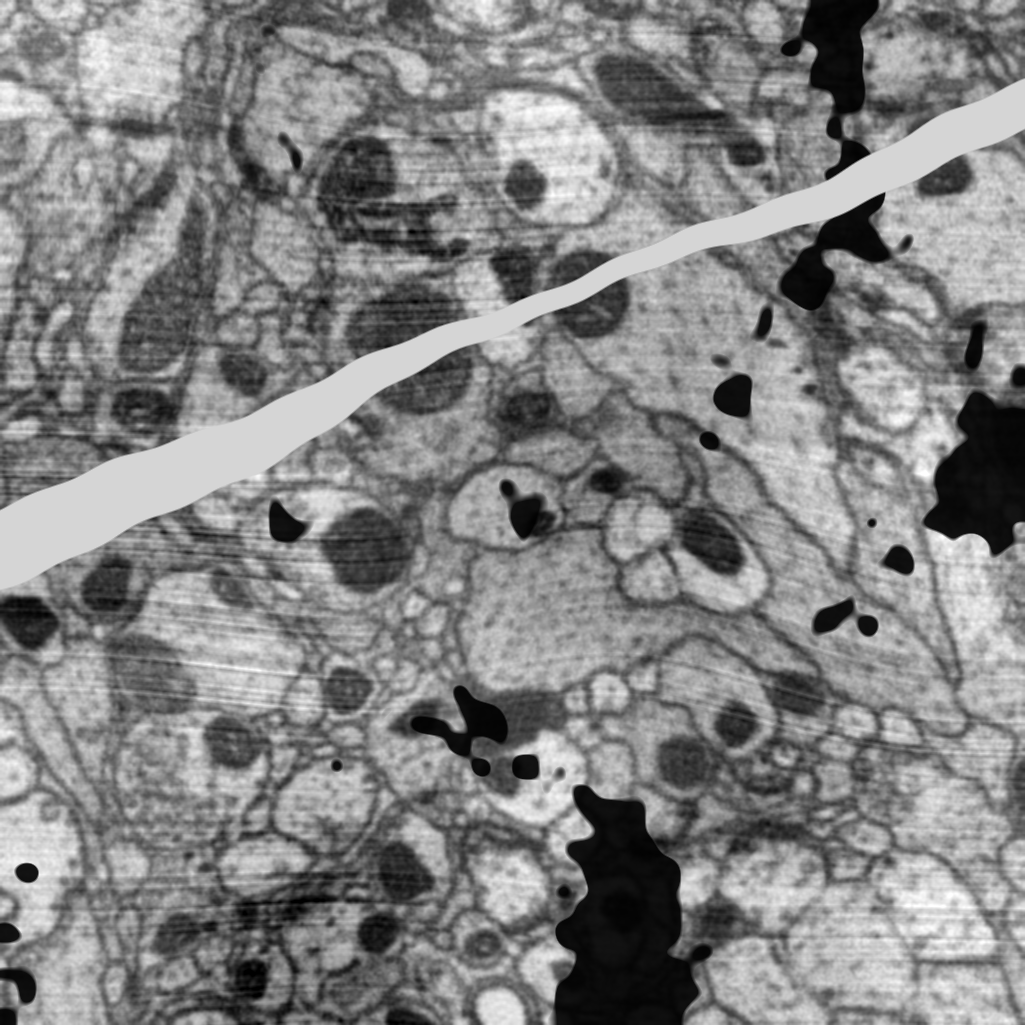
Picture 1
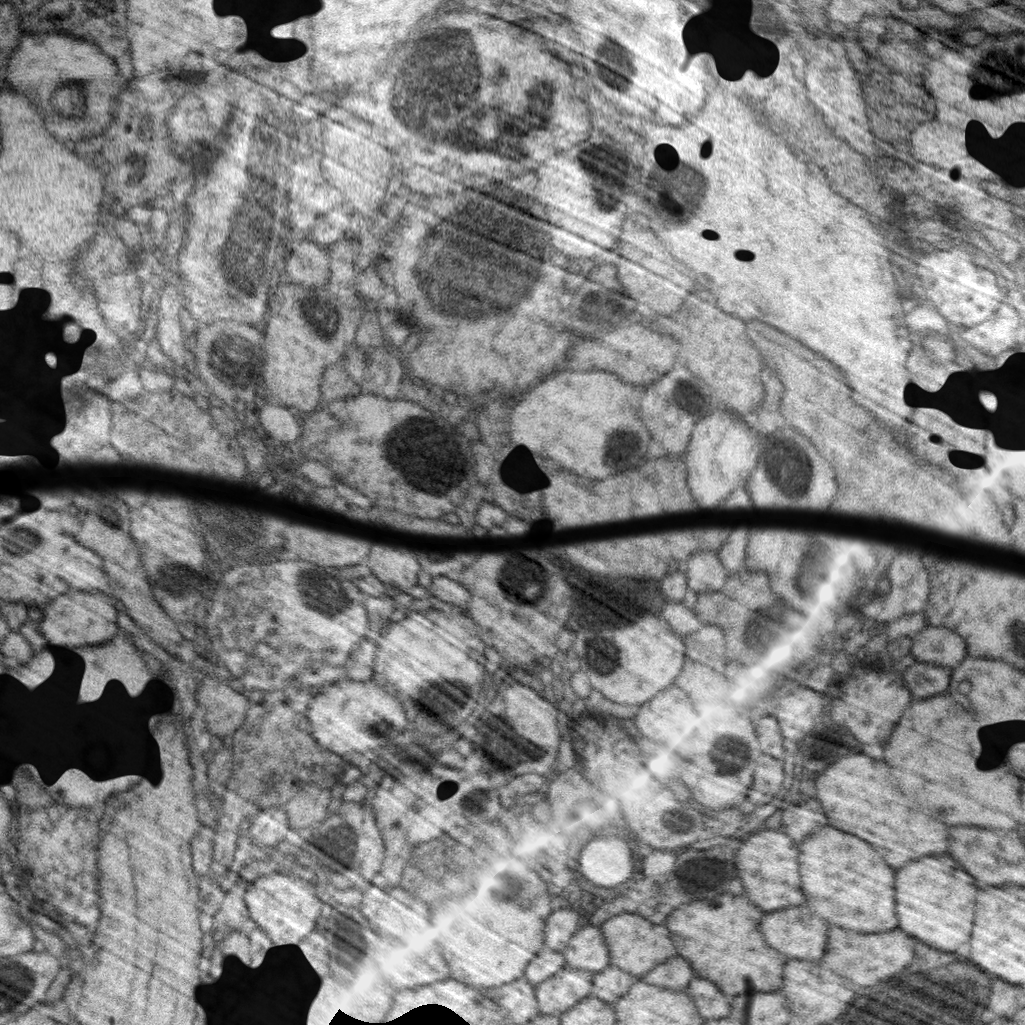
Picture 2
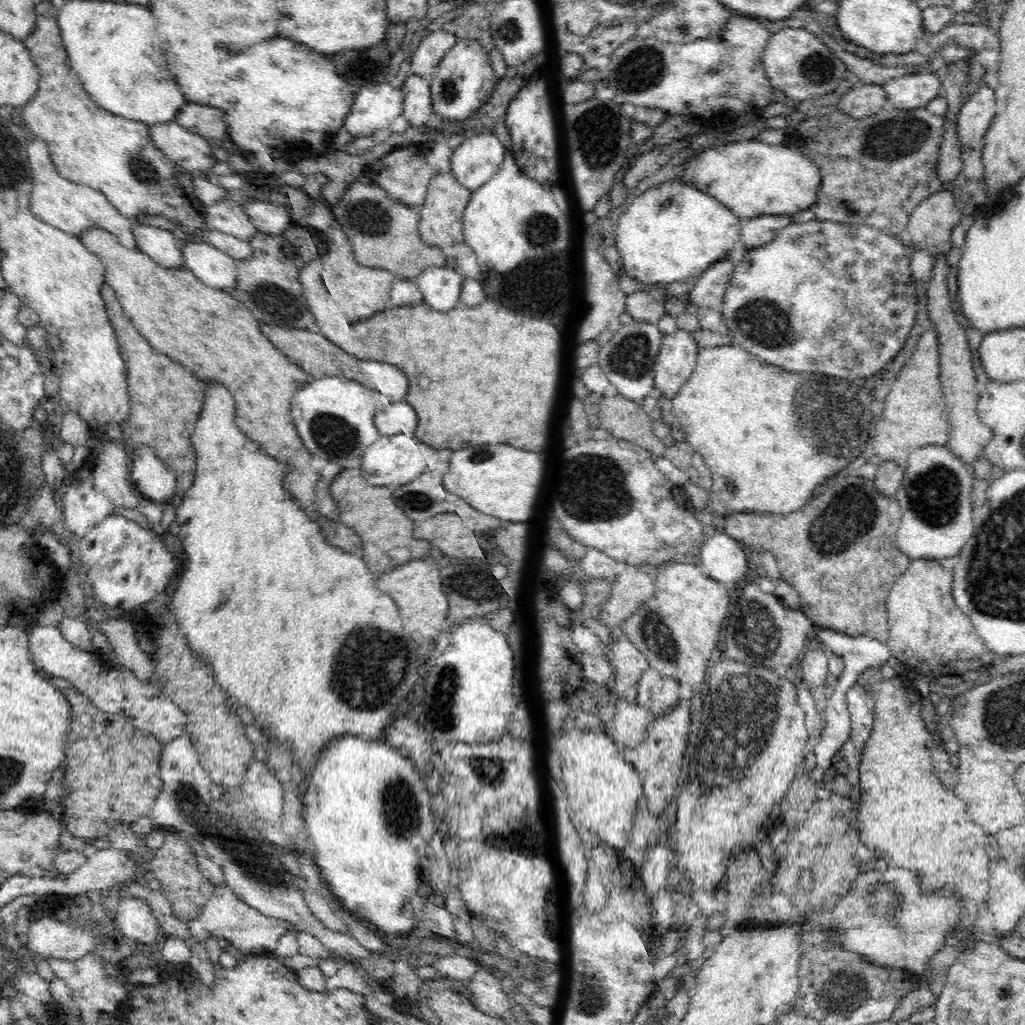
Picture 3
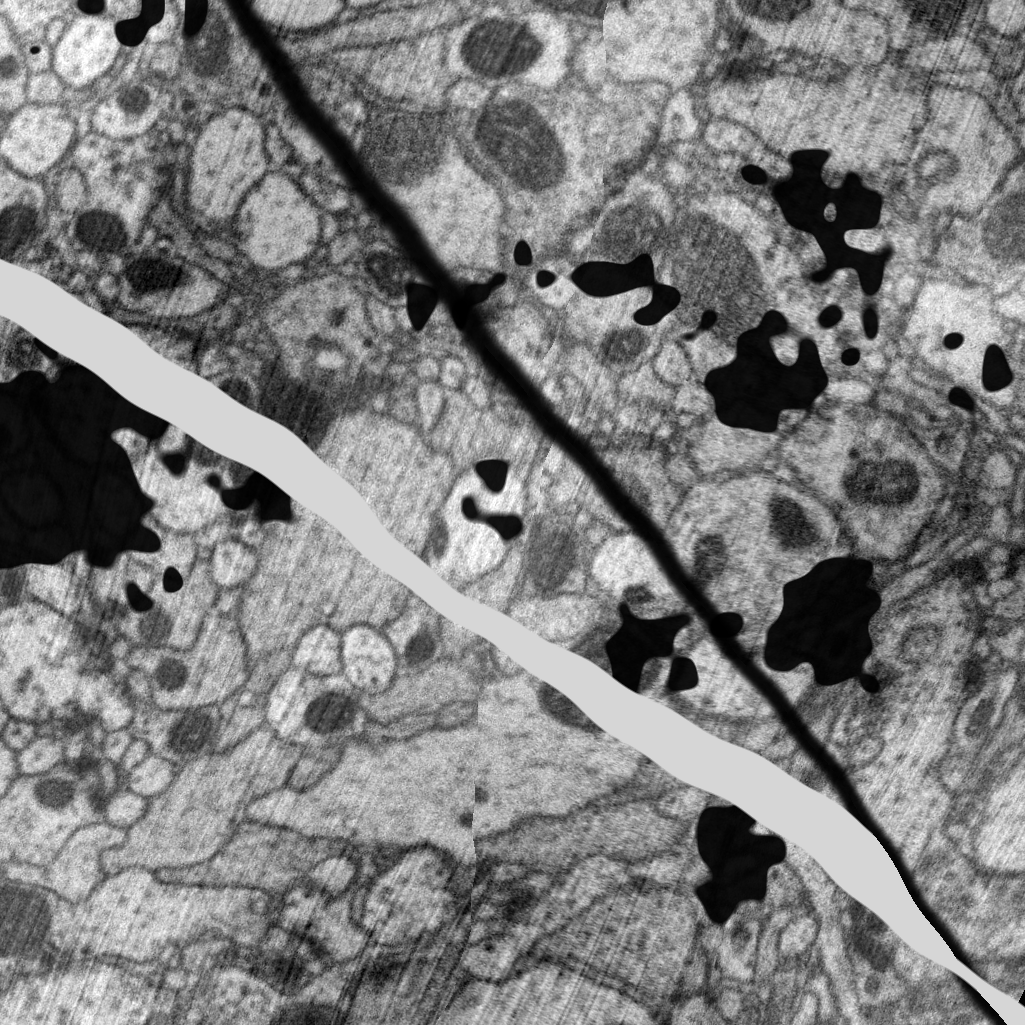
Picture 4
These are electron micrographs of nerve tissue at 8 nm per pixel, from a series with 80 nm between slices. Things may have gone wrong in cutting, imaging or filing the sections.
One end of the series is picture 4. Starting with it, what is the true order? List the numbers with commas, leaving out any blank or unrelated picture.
4, 3, 1, 2

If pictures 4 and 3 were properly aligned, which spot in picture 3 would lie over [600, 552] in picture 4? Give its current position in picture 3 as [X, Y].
[491, 628]

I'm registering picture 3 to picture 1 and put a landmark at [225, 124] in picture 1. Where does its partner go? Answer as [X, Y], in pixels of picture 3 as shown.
[653, 940]

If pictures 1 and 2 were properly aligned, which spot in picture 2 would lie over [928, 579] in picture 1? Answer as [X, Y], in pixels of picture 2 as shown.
[983, 438]

